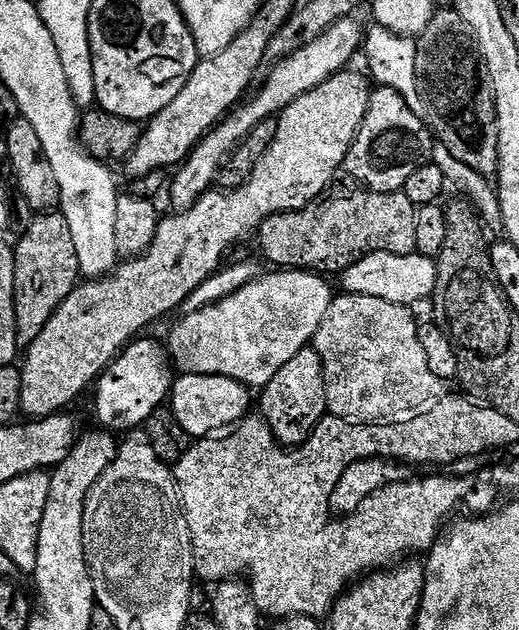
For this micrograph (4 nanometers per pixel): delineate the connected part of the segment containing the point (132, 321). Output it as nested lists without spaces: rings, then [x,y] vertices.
[[[351,72],[334,73],[328,81],[313,87],[313,91],[301,95],[278,114],[277,135],[242,189],[228,189],[218,191],[219,193],[208,191],[188,209],[176,212],[176,217],[164,216],[157,227],[153,243],[145,253],[124,260],[105,277],[87,279],[75,286],[69,299],[65,299],[65,303],[57,307],[53,319],[45,323],[45,331],[41,331],[41,335],[37,335],[37,339],[26,346],[25,356],[22,358],[24,361],[21,361],[21,410],[24,414],[28,413],[28,418],[42,419],[64,412],[68,408],[66,405],[73,404],[87,388],[88,392],[98,382],[106,373],[108,365],[142,334],[139,332],[146,325],[161,320],[174,309],[178,310],[185,299],[193,295],[193,291],[197,291],[201,283],[205,283],[205,279],[218,273],[224,264],[223,256],[238,241],[245,240],[250,233],[251,236],[258,234],[263,221],[270,216],[306,207],[332,185],[339,173],[338,169],[344,168],[355,136],[363,126],[373,92],[372,82],[366,76],[363,78],[361,74]]]

